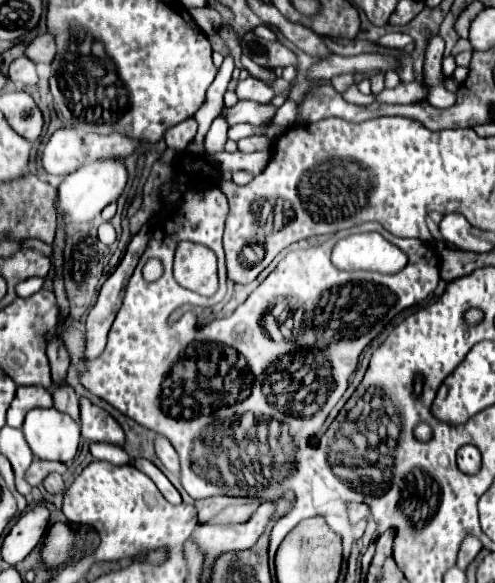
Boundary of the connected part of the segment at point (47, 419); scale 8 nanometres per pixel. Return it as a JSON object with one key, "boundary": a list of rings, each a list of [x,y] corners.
{"boundary":[[[30,409],[22,425],[24,437],[38,459],[68,463],[78,453],[80,427],[58,409]]]}

